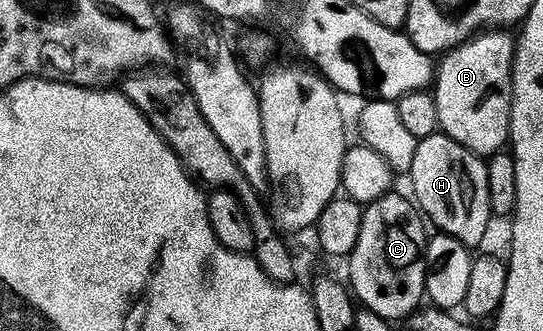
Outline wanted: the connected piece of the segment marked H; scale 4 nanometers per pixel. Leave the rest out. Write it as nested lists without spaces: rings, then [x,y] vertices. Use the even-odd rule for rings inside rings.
[[[439,131],[417,138],[408,179],[414,188],[412,197],[417,208],[431,226],[435,225],[433,228],[437,232],[452,235],[468,247],[475,247],[485,239],[492,214],[488,199],[488,171],[483,158]]]

